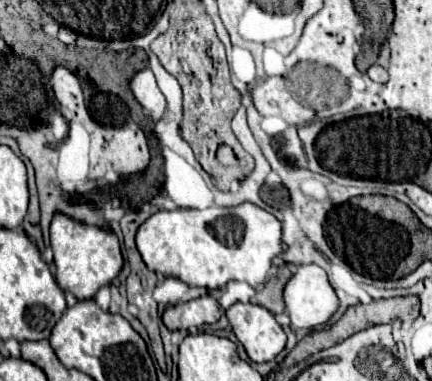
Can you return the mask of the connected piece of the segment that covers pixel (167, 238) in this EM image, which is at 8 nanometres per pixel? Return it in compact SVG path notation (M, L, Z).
M241 203L235 207L211 207L211 209L175 209L175 211L159 211L149 217L137 231L137 247L147 263L147 267L155 273L177 277L193 287L223 287L227 281L247 281L251 287L261 287L269 275L269 267L273 265L273 257L283 253L281 239L281 221L257 207L255 203Z

